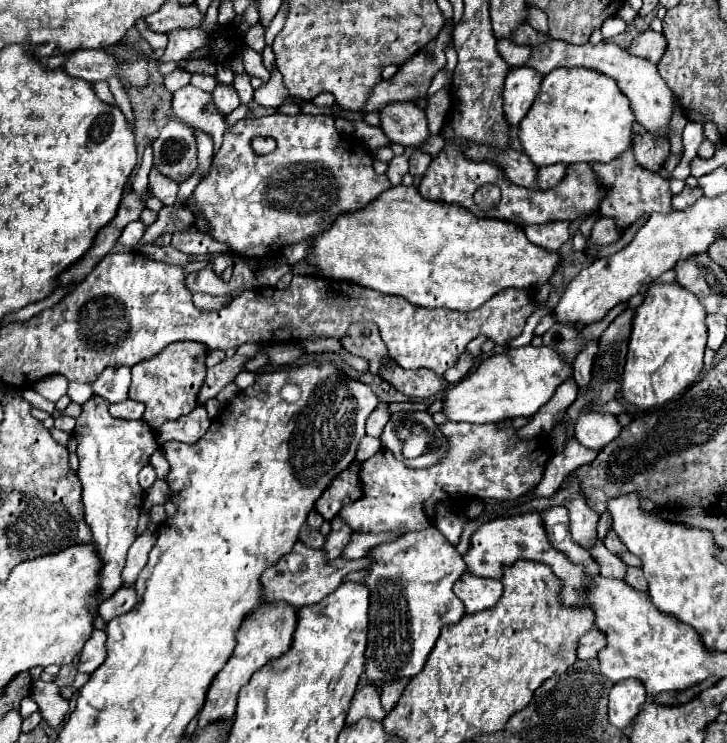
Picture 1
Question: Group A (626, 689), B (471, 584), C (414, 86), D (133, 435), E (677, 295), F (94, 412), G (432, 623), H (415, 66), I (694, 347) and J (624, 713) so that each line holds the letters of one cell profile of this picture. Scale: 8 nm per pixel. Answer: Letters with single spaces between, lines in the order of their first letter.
A J
B
C H
D F
E I
G

